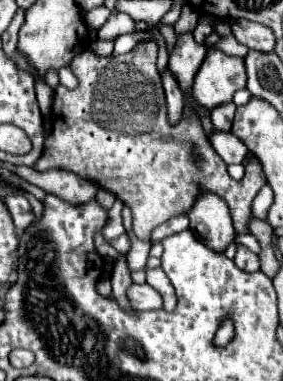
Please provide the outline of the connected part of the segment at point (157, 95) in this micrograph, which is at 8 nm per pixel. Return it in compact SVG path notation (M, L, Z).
M139 41L125 55L97 57L91 51L83 51L71 61L71 69L79 79L79 87L67 89L63 85L57 85L51 107L55 137L51 131L51 135L45 139L43 155L37 165L33 165L35 171L43 173L49 169L65 169L113 193L115 199L119 199L131 209L133 231L139 239L149 239L151 231L157 225L169 221L169 217L175 217L175 213L189 213L201 193L215 193L225 199L231 211L235 231L247 231L247 223L251 219L251 201L257 191L267 183L265 171L259 160L250 154L243 162L243 179L235 181L227 175L227 165L221 161L221 157L217 157L217 153L209 145L209 139L199 119L193 117L193 113L183 113L177 125L169 123L161 75L157 71L155 41Z

